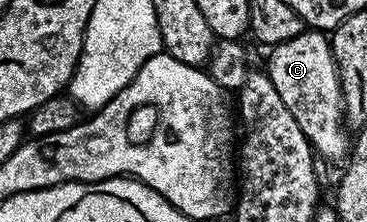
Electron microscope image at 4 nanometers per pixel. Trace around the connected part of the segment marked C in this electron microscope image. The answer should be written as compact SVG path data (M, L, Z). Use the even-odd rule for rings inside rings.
M309 28L299 36L272 47L270 54L273 55L269 58L267 73L275 84L275 92L279 92L283 104L291 108L291 116L299 120L299 128L303 128L310 146L320 157L322 154L325 158L344 159L350 153L351 138L343 121L341 81L330 39Z

